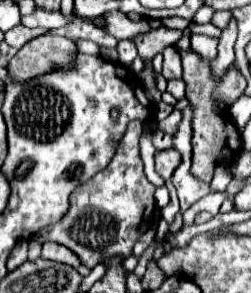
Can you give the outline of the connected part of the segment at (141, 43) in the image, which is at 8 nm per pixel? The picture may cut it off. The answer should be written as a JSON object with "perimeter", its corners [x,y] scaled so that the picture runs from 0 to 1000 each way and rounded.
{"perimeter":[[[633,89],[633,96],[602,96],[594,109],[578,116],[546,116],[530,130],[562,198],[578,191],[578,266],[562,266],[570,294],[578,300],[602,300],[602,266],[610,266],[610,232],[602,232],[602,198],[625,184],[625,177],[649,177],[649,164],[697,150],[705,137],[721,130],[721,102],[681,102],[681,96],[657,96],[657,89]]]}

